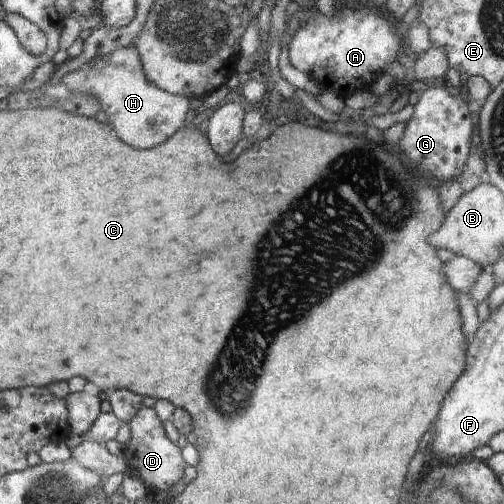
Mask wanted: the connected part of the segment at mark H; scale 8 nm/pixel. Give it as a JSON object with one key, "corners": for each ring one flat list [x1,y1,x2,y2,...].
{"corners":[[135,45,118,49,108,57,96,58,83,69,69,72,63,76,63,83,71,91,82,91,84,96,94,97,120,140,134,148,149,149,162,144,186,126,192,116,186,97,160,90,148,80]]}

